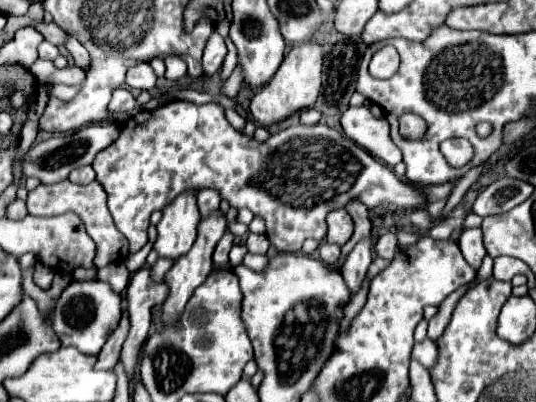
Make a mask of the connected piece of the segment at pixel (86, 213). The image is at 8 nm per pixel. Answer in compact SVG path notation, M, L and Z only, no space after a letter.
M68 179L54 183L54 185L38 185L34 191L28 193L28 215L42 215L42 217L52 217L52 215L62 215L66 211L74 211L80 215L80 219L86 225L88 235L96 241L98 253L96 253L96 267L106 267L108 263L114 261L124 261L126 259L126 249L122 249L122 233L116 229L112 215L106 207L106 191L98 181L92 181L90 185L74 185Z

